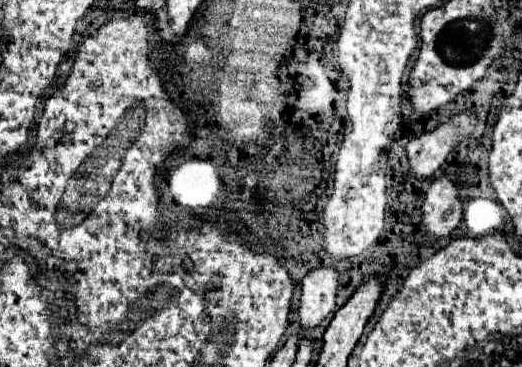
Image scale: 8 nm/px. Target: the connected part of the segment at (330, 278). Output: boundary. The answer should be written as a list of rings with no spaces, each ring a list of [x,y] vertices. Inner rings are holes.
[[[316,267],[302,279],[302,297],[298,307],[300,341],[306,337],[306,331],[318,327],[336,309],[336,287],[338,273],[332,267]]]

